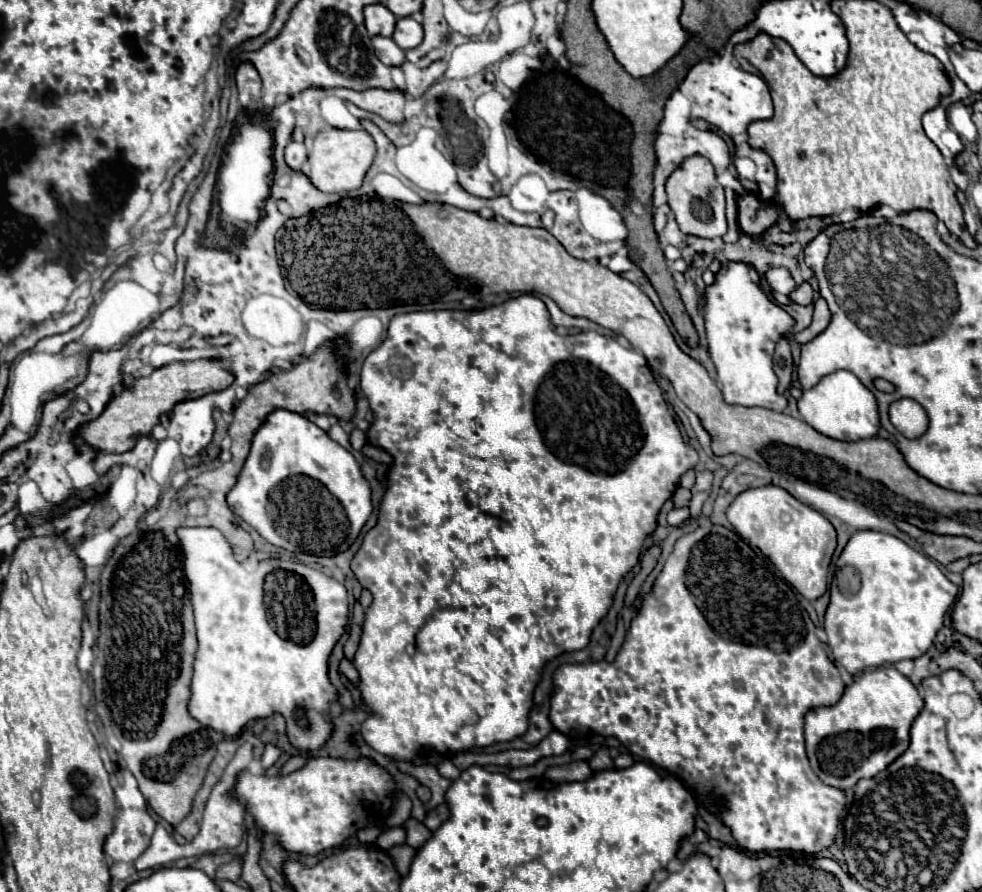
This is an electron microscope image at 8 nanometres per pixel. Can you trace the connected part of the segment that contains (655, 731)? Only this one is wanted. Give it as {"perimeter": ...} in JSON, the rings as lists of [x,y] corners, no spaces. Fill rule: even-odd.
{"perimeter":[[[699,526],[697,530],[681,536],[667,558],[659,578],[655,580],[655,586],[651,594],[643,600],[643,606],[639,614],[633,618],[631,628],[625,636],[623,648],[617,654],[613,664],[595,662],[595,664],[563,664],[555,672],[555,684],[557,690],[551,698],[551,712],[549,718],[561,734],[567,738],[583,738],[591,732],[603,734],[603,736],[615,736],[619,738],[635,756],[647,758],[659,768],[665,768],[677,776],[681,776],[687,784],[695,786],[697,794],[703,800],[709,800],[709,792],[725,796],[727,808],[723,810],[723,822],[731,828],[735,840],[739,846],[761,852],[761,850],[799,850],[815,854],[827,846],[833,844],[839,824],[839,814],[845,808],[845,794],[833,786],[823,784],[815,772],[809,766],[807,754],[805,754],[805,740],[803,740],[803,716],[807,710],[817,706],[831,706],[835,704],[843,694],[843,680],[839,676],[837,666],[829,660],[821,640],[815,636],[815,624],[811,622],[807,610],[801,606],[797,592],[793,586],[785,582],[781,572],[771,564],[767,556],[753,550],[739,534],[723,528],[723,526]]]}

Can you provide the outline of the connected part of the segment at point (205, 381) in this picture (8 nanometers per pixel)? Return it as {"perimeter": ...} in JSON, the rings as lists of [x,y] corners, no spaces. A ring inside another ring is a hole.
{"perimeter":[[[193,360],[193,362],[171,362],[157,370],[153,370],[149,376],[135,378],[131,386],[125,386],[121,394],[115,394],[105,412],[81,424],[75,430],[75,436],[81,438],[85,444],[97,448],[99,452],[127,452],[135,446],[135,440],[143,434],[151,434],[153,426],[159,422],[159,416],[163,412],[169,412],[175,402],[187,400],[187,398],[199,398],[203,394],[223,390],[233,382],[231,372],[227,372],[219,362],[215,360]]]}

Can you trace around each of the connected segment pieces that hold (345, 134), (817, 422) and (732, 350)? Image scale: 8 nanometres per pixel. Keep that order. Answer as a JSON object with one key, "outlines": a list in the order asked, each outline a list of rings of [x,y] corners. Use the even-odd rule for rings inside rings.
{"outlines":[[[[325,128],[315,136],[311,148],[313,150],[309,152],[309,164],[311,164],[309,178],[323,192],[343,192],[359,188],[375,156],[375,140],[363,128],[359,130]]],[[[837,370],[821,378],[817,386],[805,390],[799,398],[799,412],[803,420],[817,432],[835,440],[863,440],[875,438],[879,430],[879,414],[875,396],[847,370]]],[[[725,262],[715,282],[705,288],[705,332],[709,356],[717,368],[717,384],[729,404],[761,406],[781,412],[787,402],[777,394],[773,352],[777,342],[793,330],[793,316],[761,288],[753,264]]]]}

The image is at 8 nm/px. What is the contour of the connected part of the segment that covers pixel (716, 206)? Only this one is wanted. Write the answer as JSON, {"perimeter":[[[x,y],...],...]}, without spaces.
{"perimeter":[[[703,156],[687,158],[665,184],[669,206],[675,214],[675,220],[685,234],[693,234],[699,238],[721,238],[727,232],[725,218],[725,192],[723,186],[715,178],[713,164]]]}

